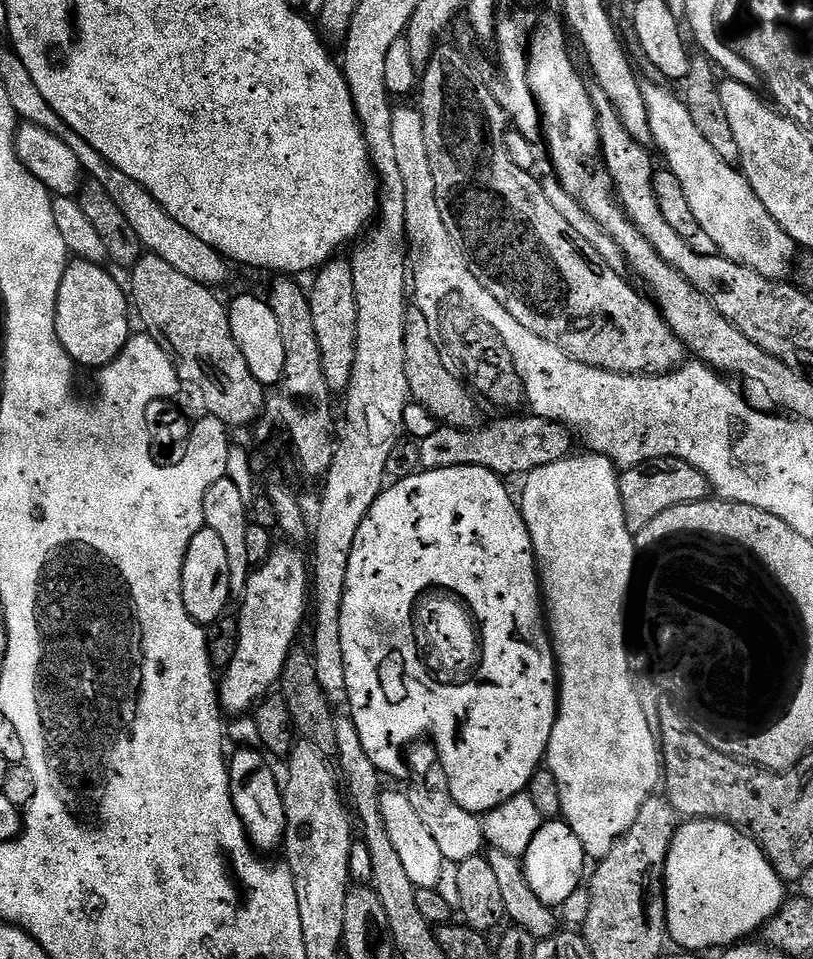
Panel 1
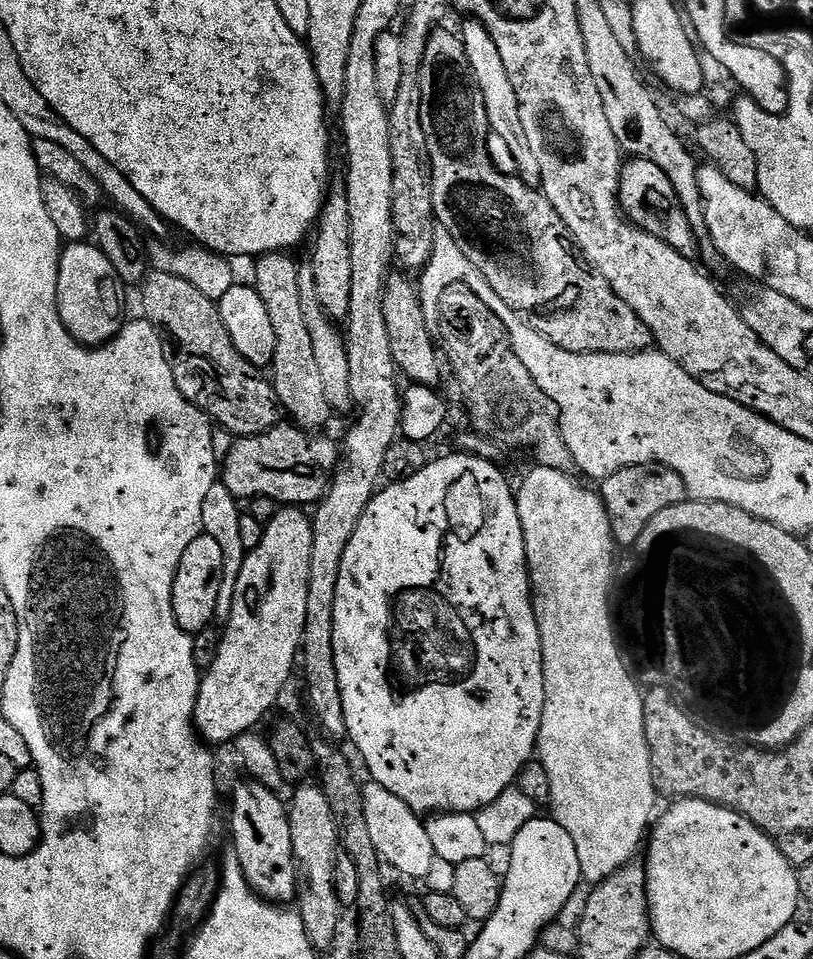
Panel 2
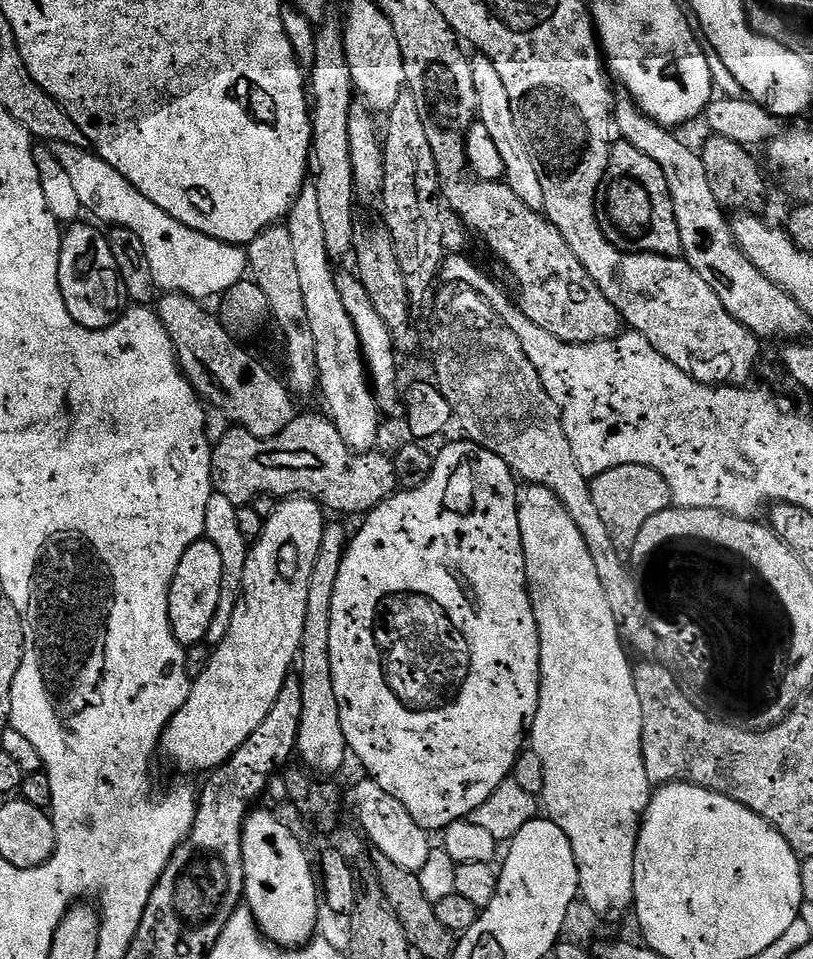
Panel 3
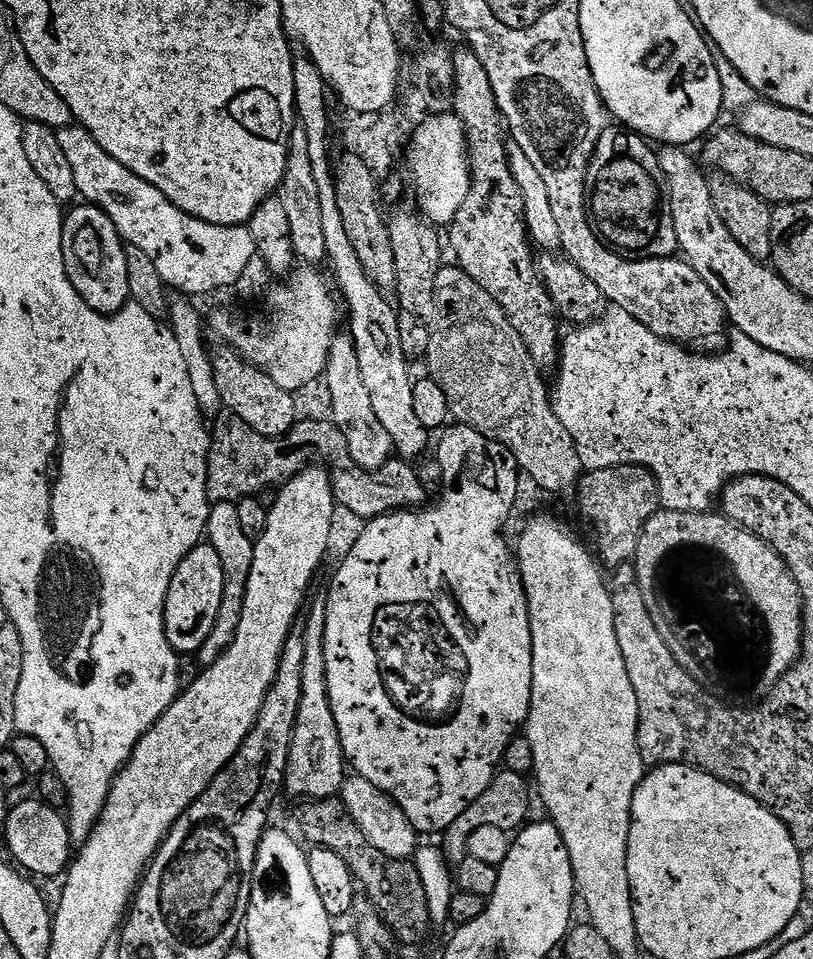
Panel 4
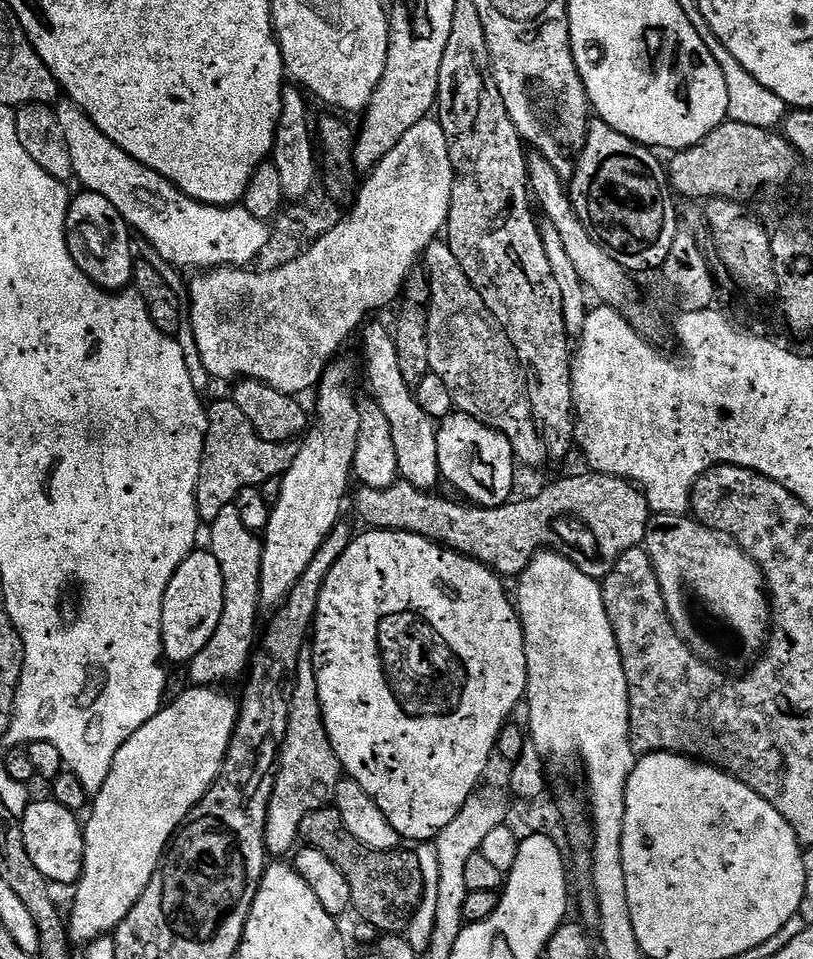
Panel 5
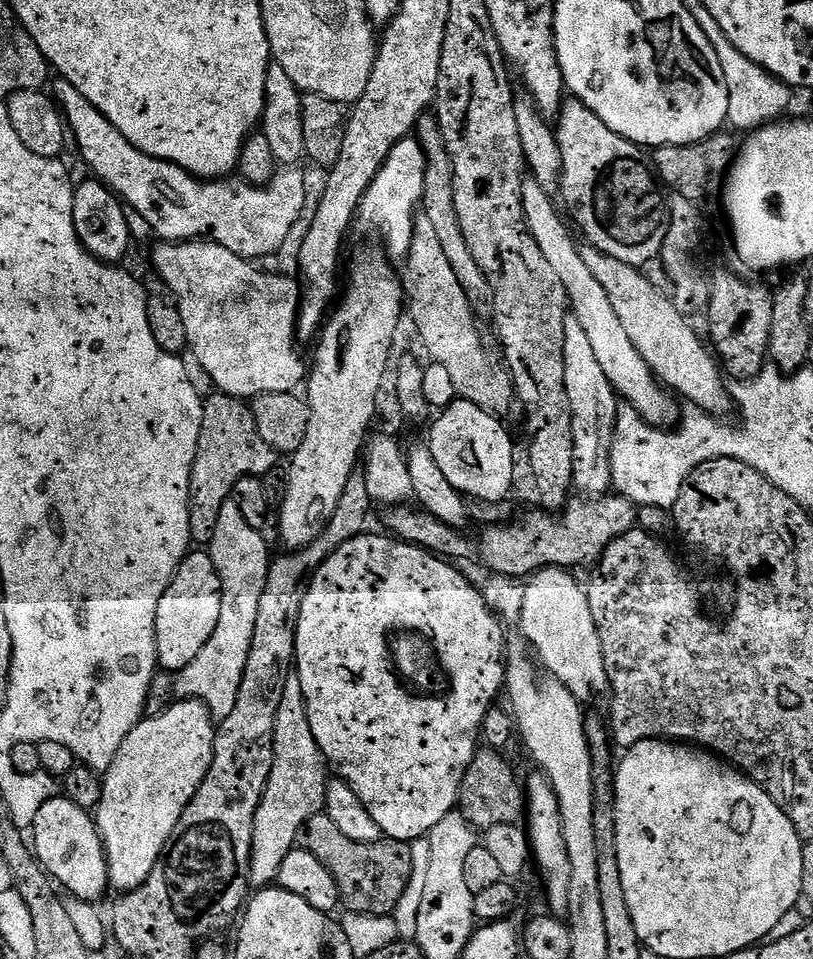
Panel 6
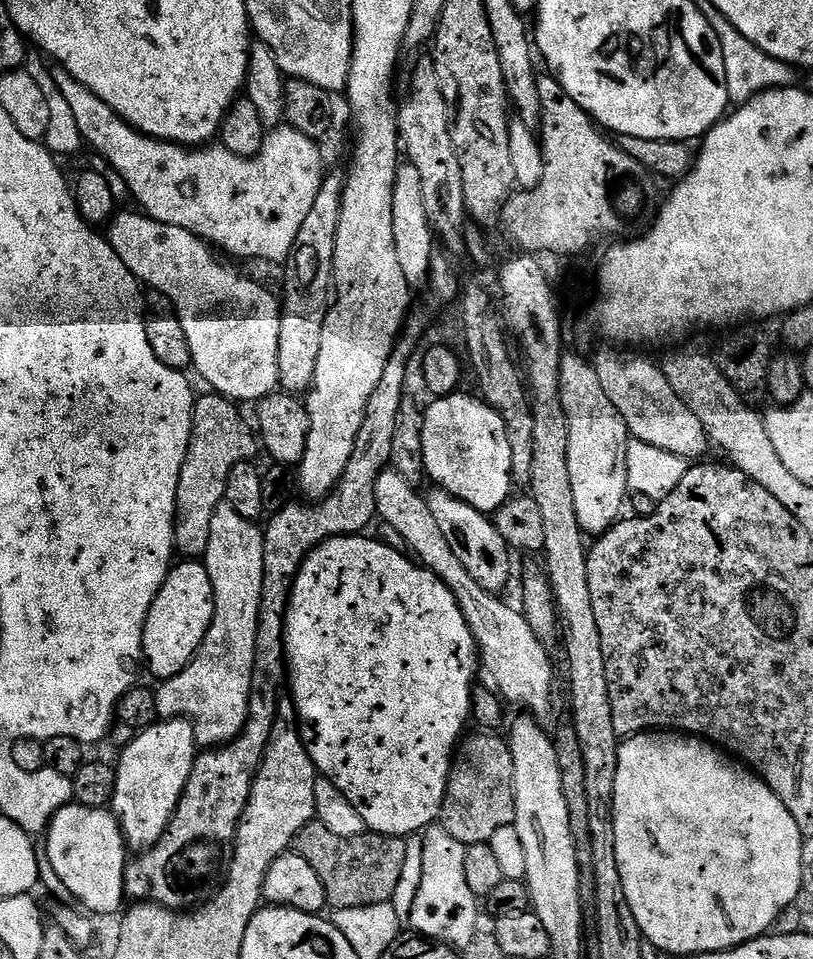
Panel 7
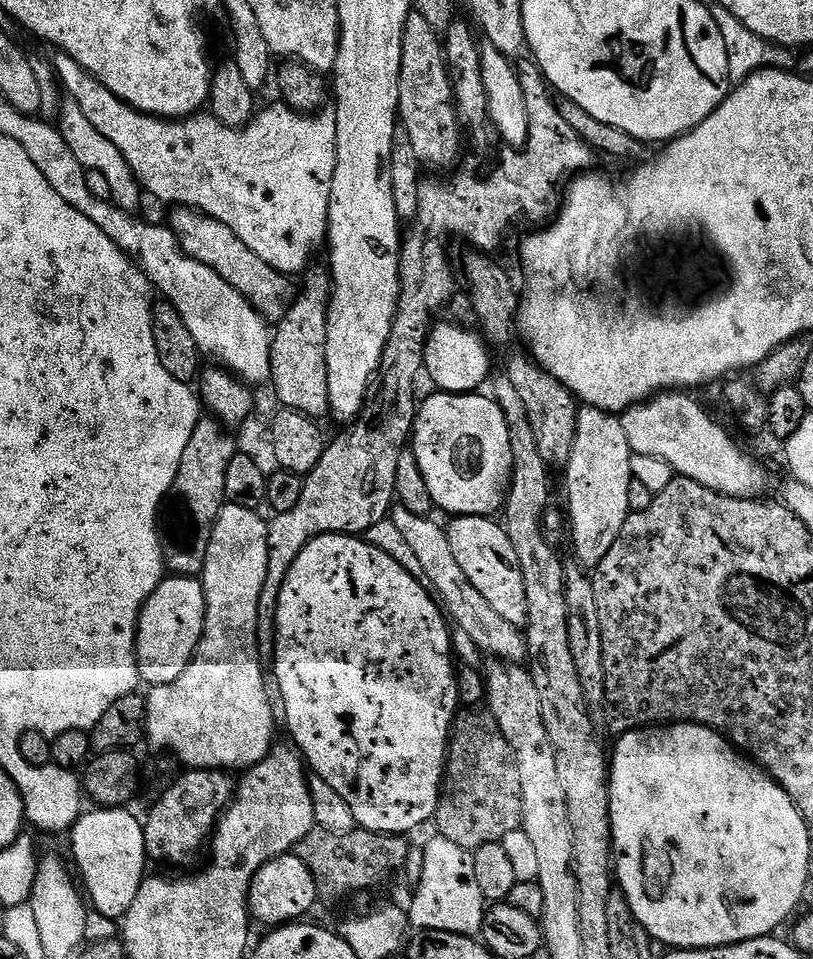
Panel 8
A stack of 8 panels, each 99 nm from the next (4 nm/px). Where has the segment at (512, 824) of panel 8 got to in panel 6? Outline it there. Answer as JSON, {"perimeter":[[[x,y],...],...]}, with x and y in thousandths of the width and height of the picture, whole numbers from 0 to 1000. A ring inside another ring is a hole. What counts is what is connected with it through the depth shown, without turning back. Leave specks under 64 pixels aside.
{"perimeter":[[[589,781],[569,809],[563,845],[584,867],[597,868],[608,861],[636,859],[643,854],[647,830],[643,821],[635,819],[632,805],[620,790],[605,781]]]}

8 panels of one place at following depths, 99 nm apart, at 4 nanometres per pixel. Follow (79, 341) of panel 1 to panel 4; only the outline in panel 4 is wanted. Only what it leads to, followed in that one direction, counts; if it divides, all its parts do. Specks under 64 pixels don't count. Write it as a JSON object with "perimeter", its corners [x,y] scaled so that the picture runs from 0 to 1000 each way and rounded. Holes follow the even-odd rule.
{"perimeter":[[[107,211],[97,215],[100,217],[90,216],[90,221],[85,220],[79,227],[76,269],[81,273],[81,286],[111,323],[124,325],[127,330],[138,330],[141,325],[149,325],[160,313],[153,264],[155,255],[140,231],[135,231],[124,217]]]}

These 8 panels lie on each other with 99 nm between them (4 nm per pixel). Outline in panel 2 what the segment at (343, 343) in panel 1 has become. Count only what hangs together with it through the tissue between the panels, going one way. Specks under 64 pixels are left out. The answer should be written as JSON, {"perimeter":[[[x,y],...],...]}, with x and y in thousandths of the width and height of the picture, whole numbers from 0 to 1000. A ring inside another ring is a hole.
{"perimeter":[[[422,187],[407,189],[401,201],[399,218],[394,220],[391,241],[387,246],[389,255],[384,259],[385,269],[381,271],[381,277],[386,282],[389,310],[405,334],[410,336],[427,335],[431,323],[432,289],[431,211],[428,210],[428,197]]]}

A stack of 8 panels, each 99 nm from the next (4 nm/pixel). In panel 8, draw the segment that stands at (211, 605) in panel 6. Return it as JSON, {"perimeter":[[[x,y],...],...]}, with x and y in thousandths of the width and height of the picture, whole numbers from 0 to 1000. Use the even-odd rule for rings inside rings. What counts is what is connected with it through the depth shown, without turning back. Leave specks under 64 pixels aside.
{"perimeter":[[[208,600],[172,633],[167,650],[167,693],[178,714],[208,713],[234,694],[251,660],[253,619],[250,608],[239,601]]]}

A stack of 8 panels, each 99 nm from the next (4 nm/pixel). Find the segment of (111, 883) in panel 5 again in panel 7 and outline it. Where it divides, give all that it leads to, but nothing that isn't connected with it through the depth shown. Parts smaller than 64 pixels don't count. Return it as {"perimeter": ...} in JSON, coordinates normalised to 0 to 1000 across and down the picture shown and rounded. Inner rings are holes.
{"perimeter":[[[225,749],[198,750],[167,763],[146,786],[148,797],[141,798],[143,819],[135,843],[153,868],[159,885],[181,886],[189,883],[205,865],[229,824],[234,803],[239,803],[244,787],[239,757]]]}

